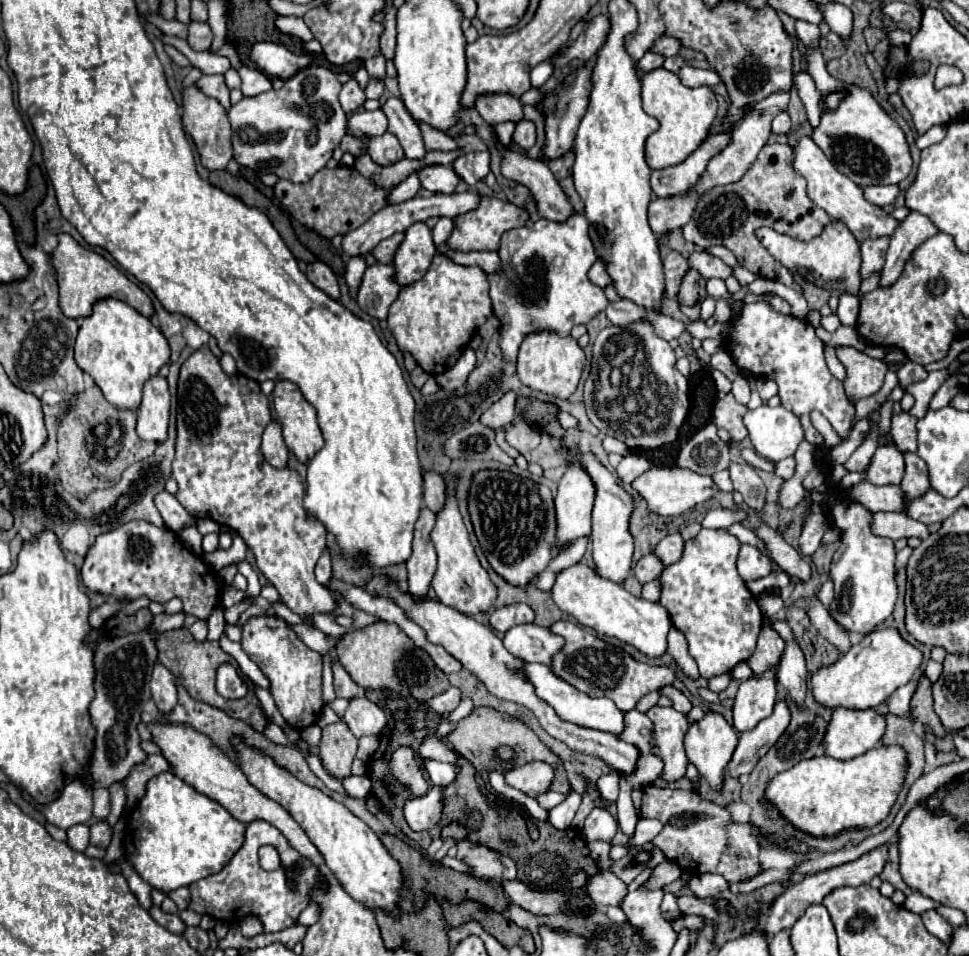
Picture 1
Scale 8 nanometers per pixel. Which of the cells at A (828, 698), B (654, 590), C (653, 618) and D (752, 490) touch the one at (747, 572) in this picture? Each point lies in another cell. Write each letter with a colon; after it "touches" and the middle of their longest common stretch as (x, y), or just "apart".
A: apart
B: apart
C: apart
D: apart

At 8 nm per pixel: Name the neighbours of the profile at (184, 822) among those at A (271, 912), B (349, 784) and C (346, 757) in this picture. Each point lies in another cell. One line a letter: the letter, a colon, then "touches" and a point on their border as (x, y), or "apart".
A: touches (226, 862)
B: apart
C: apart

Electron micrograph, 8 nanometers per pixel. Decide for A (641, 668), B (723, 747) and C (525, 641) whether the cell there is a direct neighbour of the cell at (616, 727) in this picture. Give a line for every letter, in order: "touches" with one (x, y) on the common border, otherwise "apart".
A: touches (585, 692)
B: apart
C: touches (537, 662)

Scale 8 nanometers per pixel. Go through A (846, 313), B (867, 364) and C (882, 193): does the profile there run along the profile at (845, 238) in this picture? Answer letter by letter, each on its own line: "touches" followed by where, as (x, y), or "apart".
A: touches (848, 292)
B: apart
C: apart

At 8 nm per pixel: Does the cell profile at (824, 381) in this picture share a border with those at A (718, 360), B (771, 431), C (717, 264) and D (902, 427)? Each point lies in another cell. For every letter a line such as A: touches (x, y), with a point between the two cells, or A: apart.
A: touches (731, 358)
B: touches (797, 416)
C: apart
D: apart

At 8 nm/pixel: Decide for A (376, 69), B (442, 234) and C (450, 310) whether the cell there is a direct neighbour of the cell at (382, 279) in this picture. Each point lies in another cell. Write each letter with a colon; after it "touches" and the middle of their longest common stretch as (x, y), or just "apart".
A: apart
B: apart
C: touches (392, 302)

